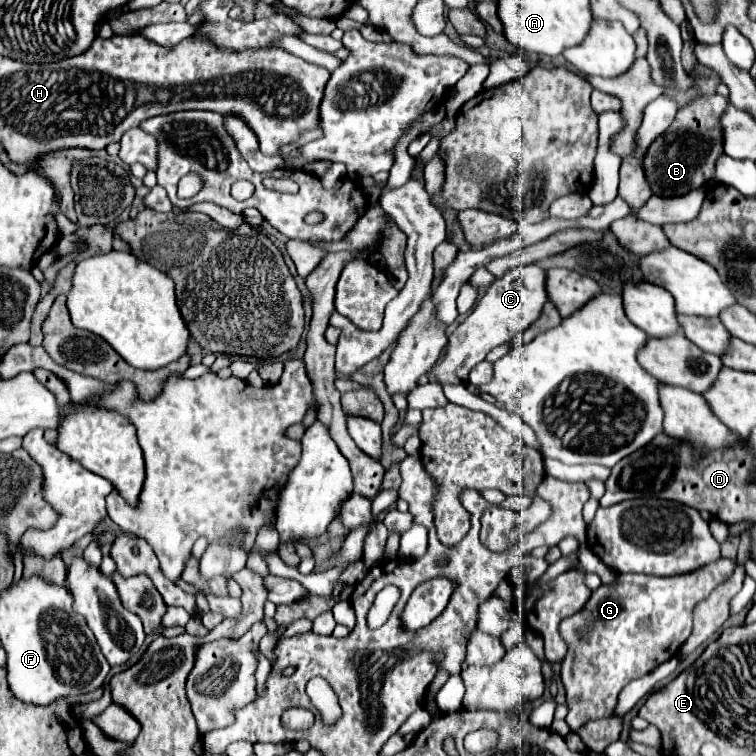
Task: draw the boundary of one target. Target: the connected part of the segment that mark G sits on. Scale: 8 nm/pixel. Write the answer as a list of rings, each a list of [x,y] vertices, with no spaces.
[[[720,558],[718,562],[702,566],[692,574],[680,574],[668,578],[658,578],[648,574],[620,574],[614,584],[600,586],[598,590],[594,590],[586,606],[560,624],[562,638],[568,644],[568,654],[562,660],[560,676],[566,688],[566,702],[568,702],[566,724],[570,726],[570,730],[576,732],[582,724],[590,720],[612,716],[618,694],[628,682],[642,678],[644,674],[652,672],[658,664],[674,658],[680,646],[692,634],[694,606],[700,600],[704,600],[728,576],[730,574],[722,574],[722,558]]]

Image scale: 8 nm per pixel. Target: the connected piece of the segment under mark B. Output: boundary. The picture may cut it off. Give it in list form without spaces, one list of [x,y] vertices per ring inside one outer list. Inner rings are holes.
[[[712,94],[712,96],[700,96],[686,108],[678,110],[666,134],[656,138],[656,142],[650,146],[644,160],[646,176],[654,194],[682,196],[712,180],[714,164],[718,156],[722,156],[724,152],[720,116],[724,114],[726,104],[728,104],[728,98],[720,94]]]

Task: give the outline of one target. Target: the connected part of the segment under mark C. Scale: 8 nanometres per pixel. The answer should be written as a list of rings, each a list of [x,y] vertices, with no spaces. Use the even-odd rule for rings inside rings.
[[[520,264],[514,270],[508,270],[502,278],[496,278],[486,294],[478,300],[472,314],[448,336],[442,360],[438,360],[432,370],[428,370],[428,380],[446,384],[468,384],[468,372],[484,360],[484,356],[500,346],[510,342],[510,338],[524,328],[528,328],[542,312],[546,296],[546,272],[538,264]]]

